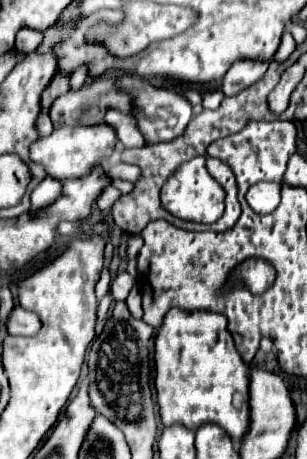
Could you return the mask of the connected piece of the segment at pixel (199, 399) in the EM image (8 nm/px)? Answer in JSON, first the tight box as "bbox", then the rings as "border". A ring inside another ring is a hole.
{"bbox":[156,309,250,443],"border":[[[170,309],[156,335],[156,391],[160,417],[166,427],[182,423],[196,431],[200,425],[220,425],[236,443],[250,431],[250,365],[242,361],[226,329],[226,317],[210,311]]]}

